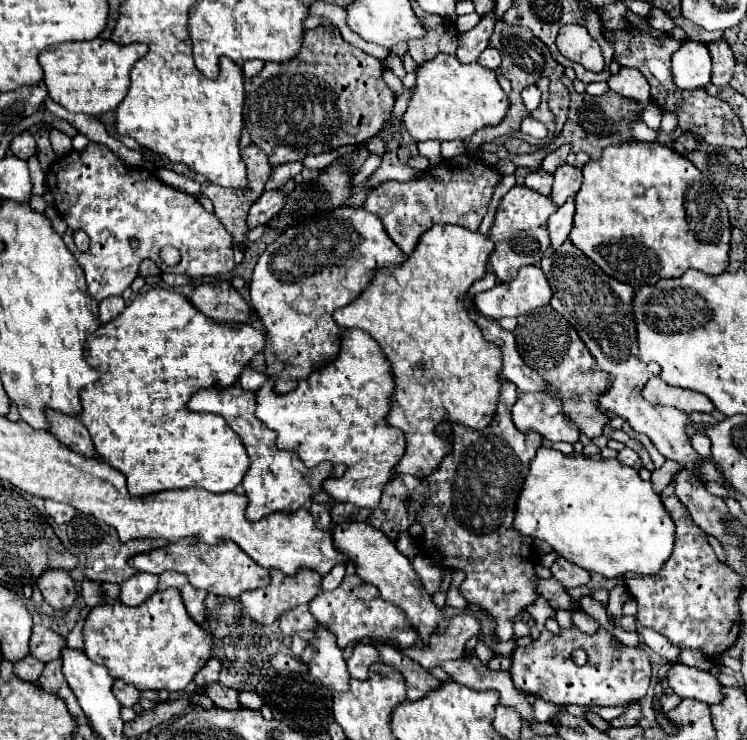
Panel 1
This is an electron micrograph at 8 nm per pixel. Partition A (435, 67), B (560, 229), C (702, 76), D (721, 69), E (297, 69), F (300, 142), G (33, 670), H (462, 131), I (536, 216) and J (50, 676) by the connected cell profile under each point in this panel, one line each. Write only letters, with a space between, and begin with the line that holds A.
A H
B
C
D
E F
G
I
J

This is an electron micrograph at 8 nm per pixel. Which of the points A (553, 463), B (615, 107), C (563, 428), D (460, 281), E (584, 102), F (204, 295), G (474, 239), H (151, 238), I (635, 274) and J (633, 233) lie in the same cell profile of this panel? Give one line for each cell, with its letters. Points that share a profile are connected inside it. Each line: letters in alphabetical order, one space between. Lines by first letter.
A
B E
C
D G
F
H
I J

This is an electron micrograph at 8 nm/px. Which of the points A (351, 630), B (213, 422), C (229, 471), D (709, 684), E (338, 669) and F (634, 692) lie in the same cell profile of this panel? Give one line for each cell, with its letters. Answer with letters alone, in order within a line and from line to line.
A
B C
D
E
F

